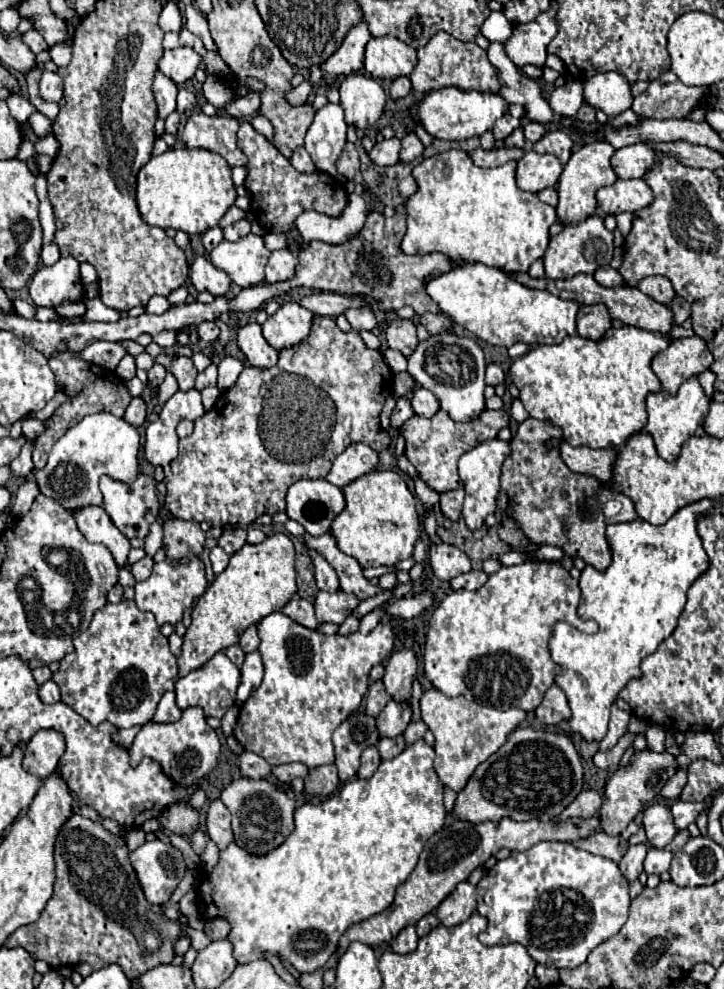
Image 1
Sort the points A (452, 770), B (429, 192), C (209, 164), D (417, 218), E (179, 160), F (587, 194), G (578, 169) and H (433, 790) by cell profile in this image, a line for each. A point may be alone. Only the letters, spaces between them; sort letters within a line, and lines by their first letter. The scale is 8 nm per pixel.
A
B D
C E
F G
H

